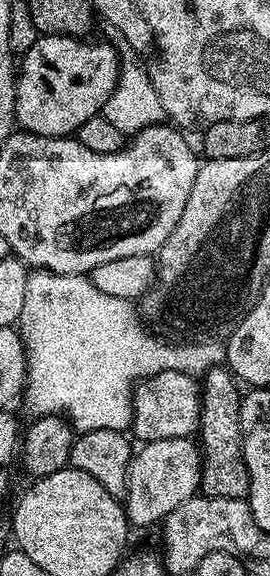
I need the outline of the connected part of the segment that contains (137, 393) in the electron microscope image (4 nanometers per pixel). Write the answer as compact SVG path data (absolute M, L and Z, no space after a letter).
M165 370L147 377L134 388L131 433L138 437L138 442L193 437L200 424L201 385L196 376Z

